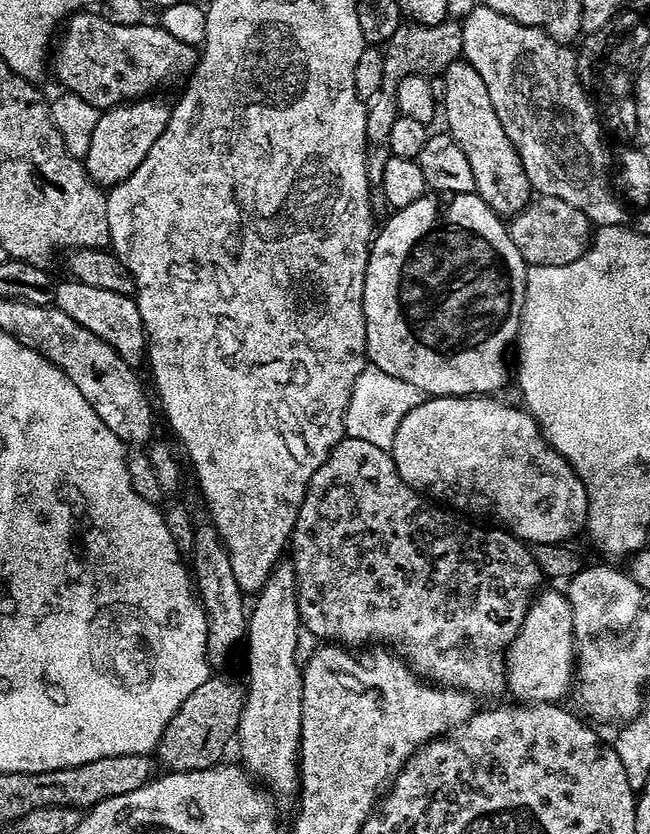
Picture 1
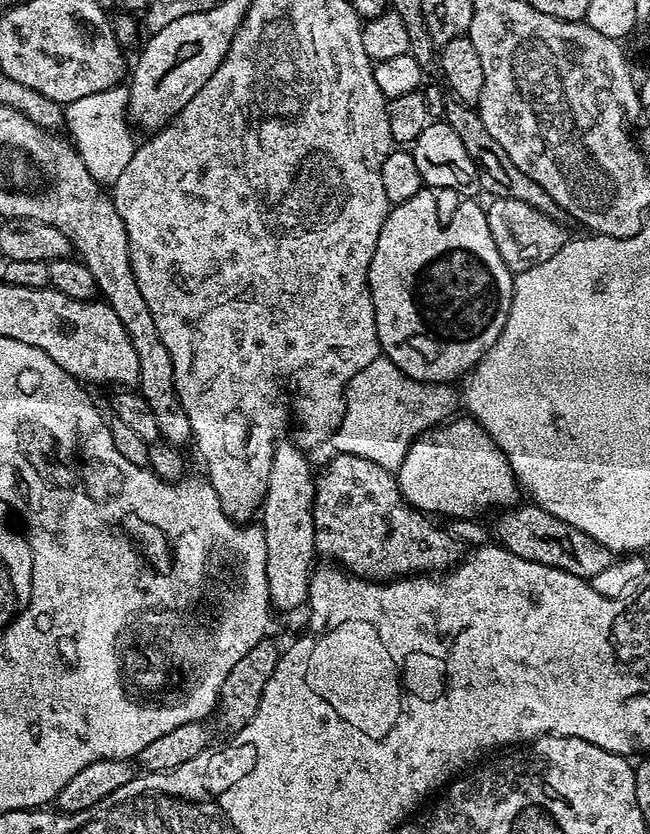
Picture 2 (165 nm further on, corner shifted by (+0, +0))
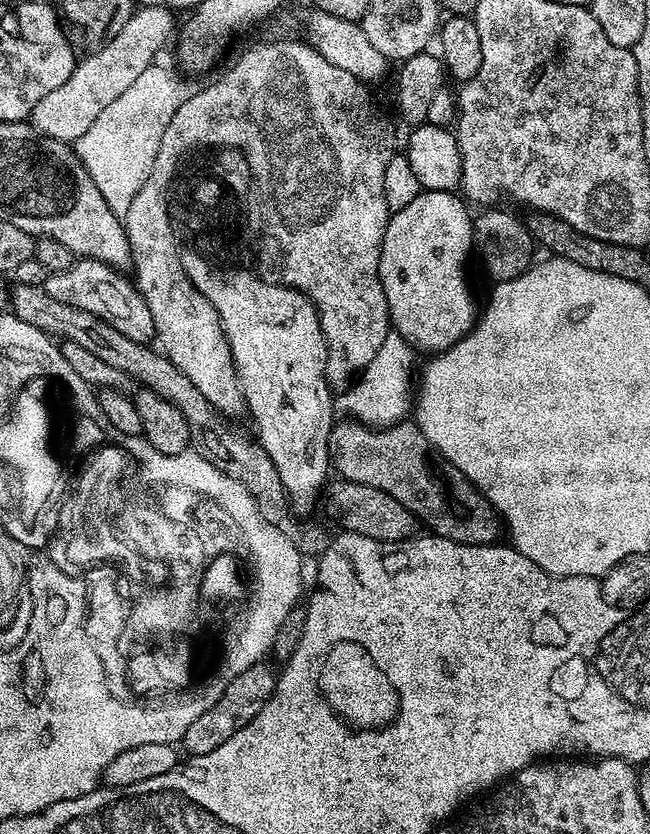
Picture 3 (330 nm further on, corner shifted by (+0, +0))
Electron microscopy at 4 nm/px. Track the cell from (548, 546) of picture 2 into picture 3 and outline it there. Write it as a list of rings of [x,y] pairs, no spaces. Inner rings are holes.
[[[353,418],[333,423],[328,455],[341,477],[374,486],[410,510],[429,533],[470,546],[494,544],[501,539],[502,521],[488,499],[453,464],[448,463],[411,419],[388,427],[371,427]]]

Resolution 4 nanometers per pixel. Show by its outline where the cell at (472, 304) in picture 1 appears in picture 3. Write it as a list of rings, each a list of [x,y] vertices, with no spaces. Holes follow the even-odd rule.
[[[421,191],[418,198],[414,198],[414,202],[410,202],[410,206],[406,206],[402,210],[392,212],[388,217],[388,225],[384,231],[382,238],[382,246],[380,247],[380,281],[382,282],[382,290],[386,294],[386,302],[388,303],[388,319],[391,327],[405,339],[408,345],[413,349],[428,352],[427,354],[435,354],[444,352],[450,345],[456,344],[465,334],[474,326],[474,312],[472,316],[472,292],[468,289],[468,276],[464,273],[464,263],[468,260],[468,252],[474,248],[474,220],[470,215],[468,217],[469,205],[456,192],[429,192]]]

